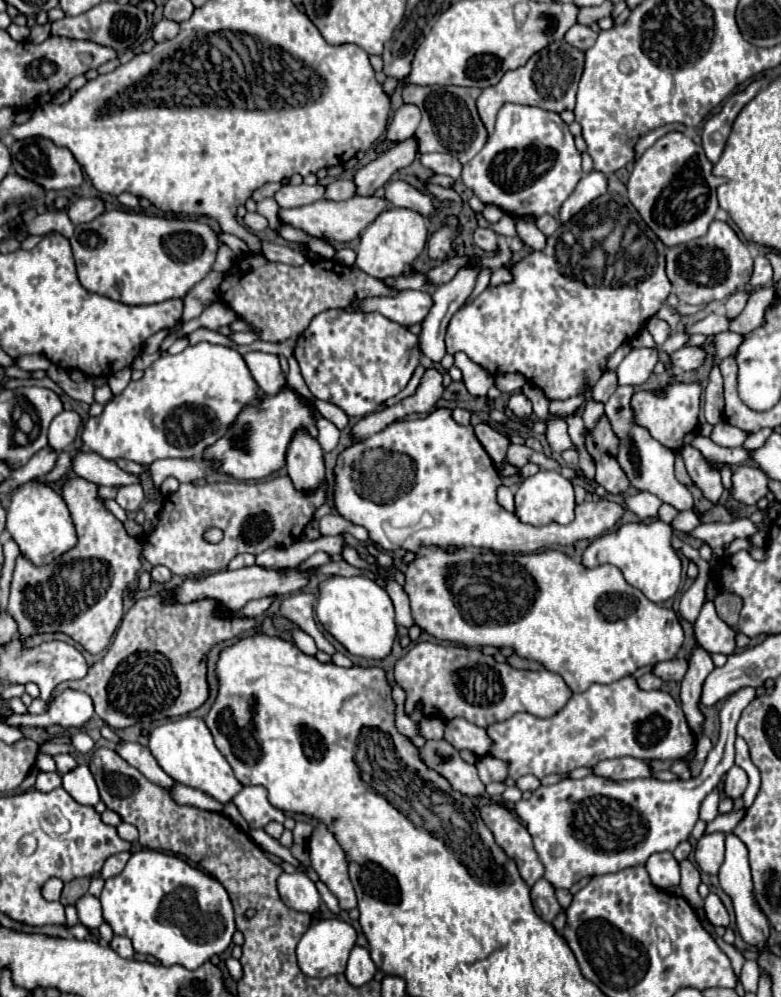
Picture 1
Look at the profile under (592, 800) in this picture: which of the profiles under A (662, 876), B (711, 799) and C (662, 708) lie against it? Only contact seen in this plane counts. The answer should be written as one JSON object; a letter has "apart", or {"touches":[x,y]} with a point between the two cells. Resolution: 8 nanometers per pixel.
{"A":{"touches":[657,853]},"B":{"touches":[703,799]},"C":{"touches":[566,772]}}

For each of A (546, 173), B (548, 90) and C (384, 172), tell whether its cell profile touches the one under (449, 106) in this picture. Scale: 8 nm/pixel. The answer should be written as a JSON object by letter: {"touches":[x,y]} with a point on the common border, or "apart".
{"A":{"touches":[478,152]},"B":{"touches":[478,113]},"C":{"touches":[416,144]}}

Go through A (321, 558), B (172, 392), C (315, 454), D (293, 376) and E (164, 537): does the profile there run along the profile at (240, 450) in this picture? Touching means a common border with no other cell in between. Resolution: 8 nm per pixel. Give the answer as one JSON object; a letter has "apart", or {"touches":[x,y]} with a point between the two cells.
{"A":"apart","B":{"touches":[232,424]},"C":{"touches":[290,441]},"D":{"touches":[294,389]},"E":{"touches":[252,480]}}

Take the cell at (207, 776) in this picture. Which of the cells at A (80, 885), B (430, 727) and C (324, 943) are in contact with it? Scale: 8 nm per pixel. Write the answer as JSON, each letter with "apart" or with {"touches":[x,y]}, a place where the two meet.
{"A":"apart","B":"apart","C":"apart"}

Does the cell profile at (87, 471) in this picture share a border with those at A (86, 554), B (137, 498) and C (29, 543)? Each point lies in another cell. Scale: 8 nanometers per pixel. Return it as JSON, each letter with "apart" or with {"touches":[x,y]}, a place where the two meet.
{"A":{"touches":[84,480]},"B":{"touches":[128,485]},"C":"apart"}

